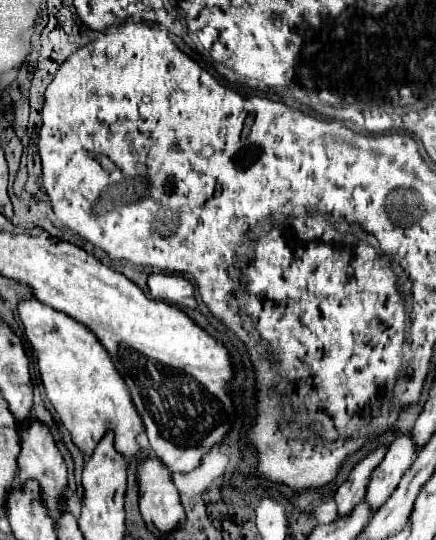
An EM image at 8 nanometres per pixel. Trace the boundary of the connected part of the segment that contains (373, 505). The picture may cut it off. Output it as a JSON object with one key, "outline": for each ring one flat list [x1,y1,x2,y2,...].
{"outline":[[402,434,390,444,384,460,374,468,366,488,364,502,370,506,372,512,376,512,392,496,404,472,412,466,414,454,416,446,412,446,410,434]]}

